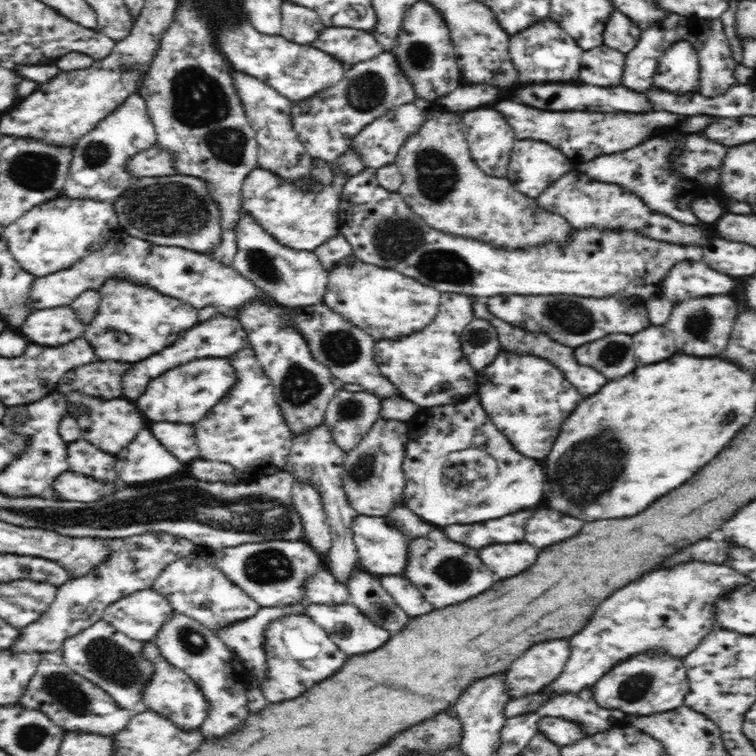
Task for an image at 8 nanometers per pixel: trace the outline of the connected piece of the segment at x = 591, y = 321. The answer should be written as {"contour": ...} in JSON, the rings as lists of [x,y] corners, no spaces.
{"contour":[[[496,295],[487,297],[485,305],[499,320],[504,320],[514,328],[524,329],[526,333],[549,336],[566,346],[582,346],[594,342],[602,336],[624,332],[636,334],[650,326],[648,312],[638,296],[608,296],[608,298],[582,298],[574,295]]]}

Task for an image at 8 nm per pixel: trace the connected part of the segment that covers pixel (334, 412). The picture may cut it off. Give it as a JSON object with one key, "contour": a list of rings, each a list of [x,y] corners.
{"contour":[[[337,390],[325,410],[323,424],[334,443],[348,452],[373,427],[380,411],[381,400],[372,393]]]}

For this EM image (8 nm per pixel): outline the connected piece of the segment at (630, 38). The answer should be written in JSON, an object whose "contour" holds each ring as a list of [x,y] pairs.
{"contour":[[[616,10],[605,24],[604,45],[619,50],[623,54],[630,52],[637,45],[640,28],[628,16],[624,16]]]}

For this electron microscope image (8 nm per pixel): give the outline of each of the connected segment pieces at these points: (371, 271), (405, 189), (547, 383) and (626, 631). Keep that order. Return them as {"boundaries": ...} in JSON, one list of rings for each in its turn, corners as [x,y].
{"boundaries":[[[[352,255],[329,270],[323,303],[379,341],[408,336],[429,326],[438,312],[442,294],[401,272],[363,263]]],[[[432,111],[427,121],[400,147],[394,163],[404,177],[399,193],[410,209],[439,232],[481,240],[496,247],[506,247],[507,250],[522,250],[530,245],[539,247],[544,243],[565,245],[570,240],[572,226],[562,216],[540,208],[536,200],[516,192],[506,178],[486,176],[468,154],[468,142],[464,138],[465,134],[462,134],[460,120],[461,113]]],[[[501,348],[494,362],[477,372],[477,395],[496,428],[520,454],[542,460],[558,438],[562,423],[584,400],[564,373],[548,359]]],[[[686,562],[678,564],[674,568],[664,568],[664,570],[654,570],[650,574],[644,574],[640,580],[634,580],[614,592],[608,600],[604,600],[590,622],[584,626],[584,634],[578,632],[569,641],[571,654],[565,662],[564,670],[559,676],[542,691],[530,694],[525,698],[510,698],[505,707],[506,718],[514,716],[524,716],[538,712],[546,698],[554,694],[568,694],[568,692],[578,692],[592,688],[606,672],[610,672],[614,666],[631,656],[648,651],[666,651],[672,657],[682,658],[690,654],[705,638],[709,632],[713,631],[715,617],[715,602],[720,598],[720,594],[730,592],[732,588],[740,584],[754,584],[752,580],[746,580],[740,572],[732,570],[729,564],[710,564],[710,562]]]]}

